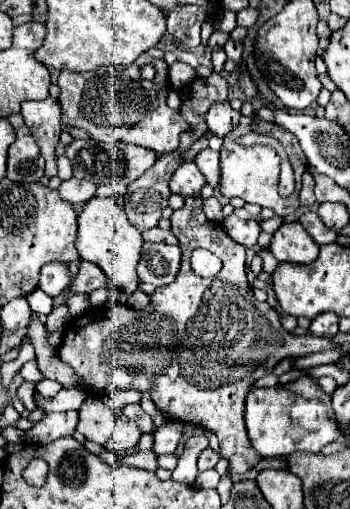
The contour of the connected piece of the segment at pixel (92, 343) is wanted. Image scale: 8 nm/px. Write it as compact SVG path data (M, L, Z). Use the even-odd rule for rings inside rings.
M200 195L186 197L184 207L172 213L170 223L170 231L176 235L182 249L182 267L178 277L170 285L158 287L144 311L114 303L108 309L90 309L82 317L76 317L64 333L58 357L72 365L74 371L82 377L84 385L96 389L94 393L98 395L112 393L116 389L150 391L158 411L162 411L168 419L212 429L220 439L220 455L230 459L228 473L242 475L260 459L260 455L252 449L244 427L244 399L250 391L250 385L256 379L270 375L280 359L332 349L332 345L330 339L314 335L298 337L288 333L280 325L278 313L268 303L260 303L254 297L246 281L242 245L236 245L230 237L226 237L220 223L214 223L204 215ZM194 249L208 249L218 255L222 259L222 271L212 279L198 277L190 267L190 255Z

